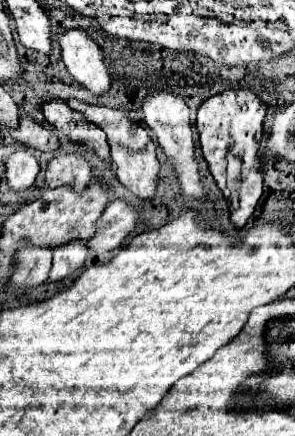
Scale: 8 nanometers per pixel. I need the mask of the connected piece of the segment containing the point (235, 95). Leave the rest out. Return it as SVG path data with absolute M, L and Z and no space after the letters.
M227 90L223 94L211 96L197 112L201 150L217 186L229 204L229 214L235 228L243 228L247 224L263 192L263 172L259 168L261 162L257 148L265 114L267 106L251 90Z

